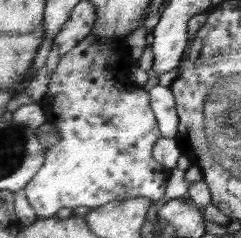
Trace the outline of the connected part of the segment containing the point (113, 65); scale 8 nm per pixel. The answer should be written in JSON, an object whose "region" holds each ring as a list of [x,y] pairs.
{"region":[[[121,39],[109,44],[95,41],[87,49],[81,49],[79,42],[61,56],[40,102],[51,119],[48,122],[57,129],[61,142],[50,147],[38,175],[22,189],[38,217],[51,217],[63,207],[72,209],[83,205],[101,208],[111,201],[130,200],[133,197],[147,197],[149,201],[163,197],[171,171],[153,157],[154,145],[158,143],[162,131],[150,105],[150,94],[128,82],[128,62],[129,49]]]}

